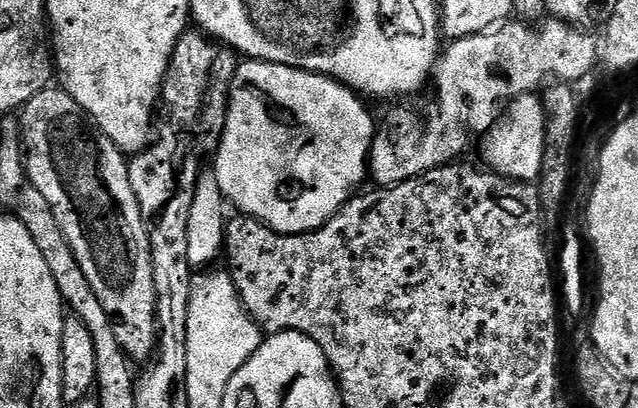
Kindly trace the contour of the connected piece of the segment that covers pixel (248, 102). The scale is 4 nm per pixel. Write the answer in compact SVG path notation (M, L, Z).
M248 58L242 59L237 65L237 69L233 75L233 81L229 86L229 108L225 111L223 134L221 135L221 139L217 141L215 155L212 157L212 160L214 159L213 164L211 160L211 171L215 174L215 178L219 184L219 190L224 194L226 201L228 201L232 207L234 204L234 206L238 208L236 210L238 213L244 214L254 220L257 220L261 224L267 225L267 227L272 228L274 232L284 232L287 236L298 236L301 232L314 232L315 229L324 226L324 224L327 223L328 220L333 217L334 214L336 214L336 212L338 212L338 210L341 209L346 202L348 202L348 200L351 199L354 193L362 187L360 184L363 182L366 183L367 180L367 173L369 171L369 151L373 145L375 123L373 124L373 116L369 113L369 108L364 103L368 104L360 95L358 95L358 93L354 92L353 89L349 88L345 84L339 83L337 80L332 80L330 76L321 76L317 72L305 72L301 68L292 68L291 66L283 66L282 64L272 64L271 62L263 62L262 60L251 60Z

